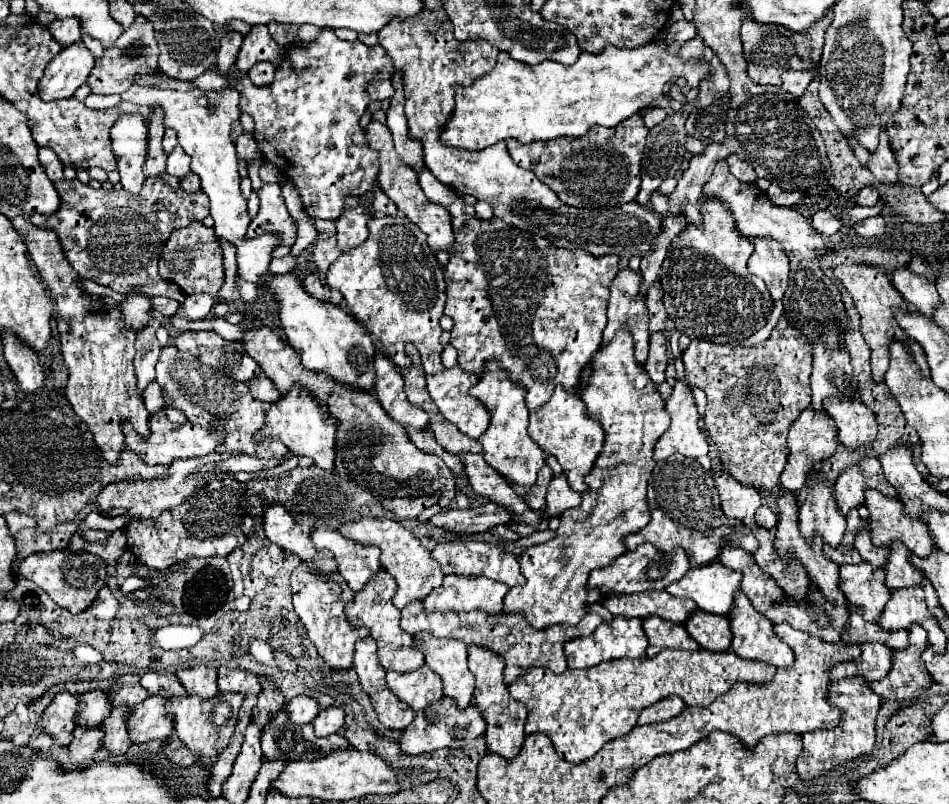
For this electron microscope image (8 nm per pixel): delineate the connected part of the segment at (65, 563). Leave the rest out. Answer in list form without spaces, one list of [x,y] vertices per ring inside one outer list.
[[[64,548],[50,552],[34,552],[22,560],[18,574],[40,586],[60,608],[68,610],[70,614],[80,614],[96,600],[98,592],[106,584],[106,562],[86,550],[74,552]]]

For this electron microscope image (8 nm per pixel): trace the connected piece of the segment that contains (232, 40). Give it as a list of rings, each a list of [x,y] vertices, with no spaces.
[[[226,32],[222,36],[220,50],[218,50],[218,72],[226,74],[234,66],[236,56],[242,46],[242,38],[244,38],[242,32]]]

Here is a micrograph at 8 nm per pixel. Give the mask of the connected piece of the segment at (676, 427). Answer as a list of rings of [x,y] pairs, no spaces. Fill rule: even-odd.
[[[678,376],[672,394],[666,400],[666,412],[672,416],[672,424],[656,442],[654,460],[664,460],[676,452],[690,458],[700,458],[708,454],[708,440],[698,426],[694,396]]]

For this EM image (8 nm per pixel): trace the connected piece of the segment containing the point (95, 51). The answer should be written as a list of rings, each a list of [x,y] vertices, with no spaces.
[[[81,31],[82,39],[84,44],[90,49],[92,52],[94,58],[97,60],[99,56],[102,56],[104,49],[101,45],[101,43],[98,40],[93,39],[90,35],[88,35],[86,32]]]

